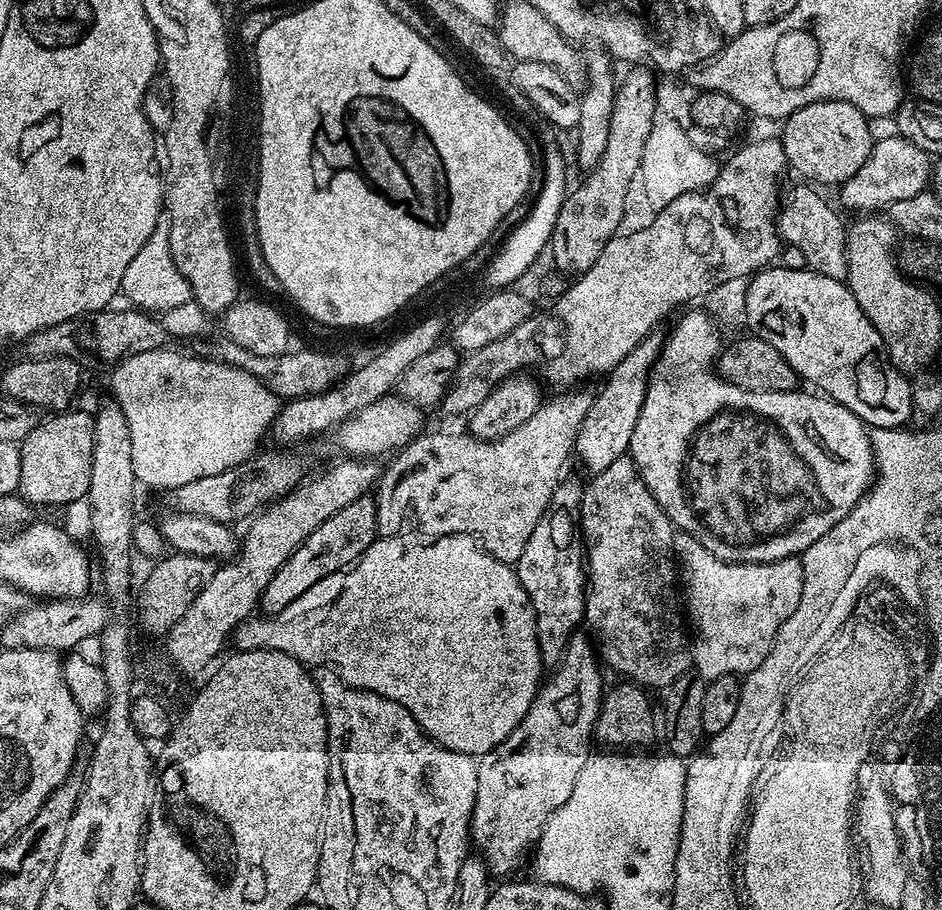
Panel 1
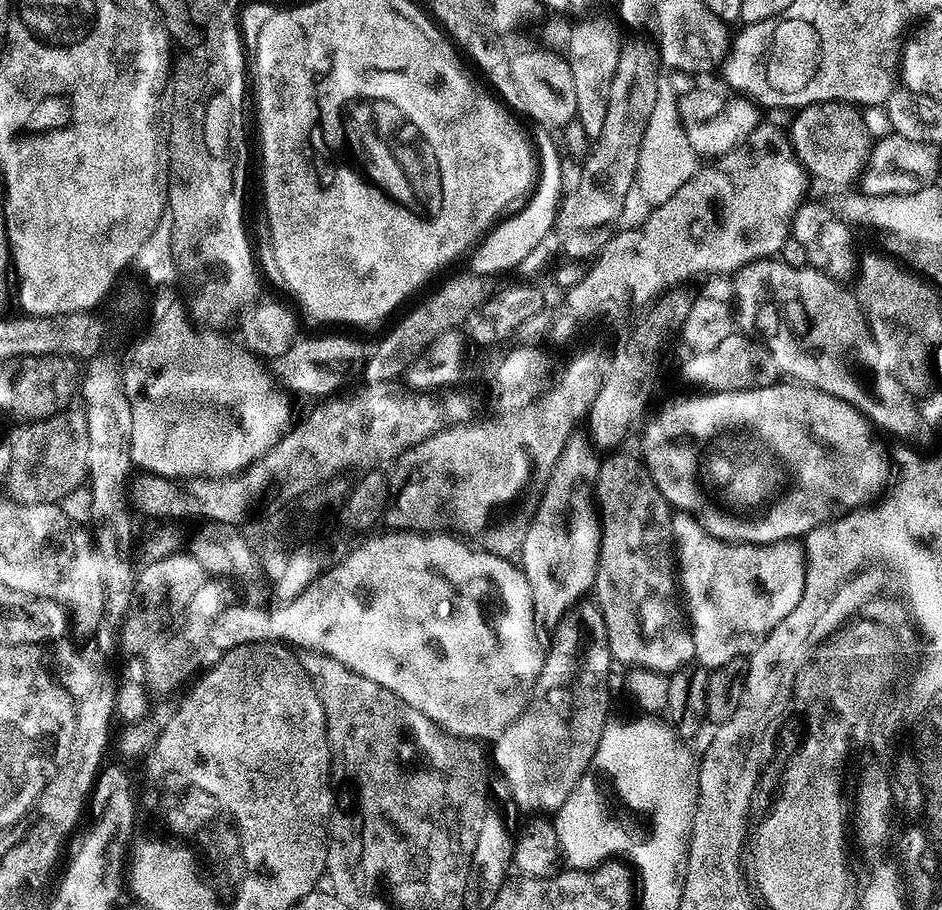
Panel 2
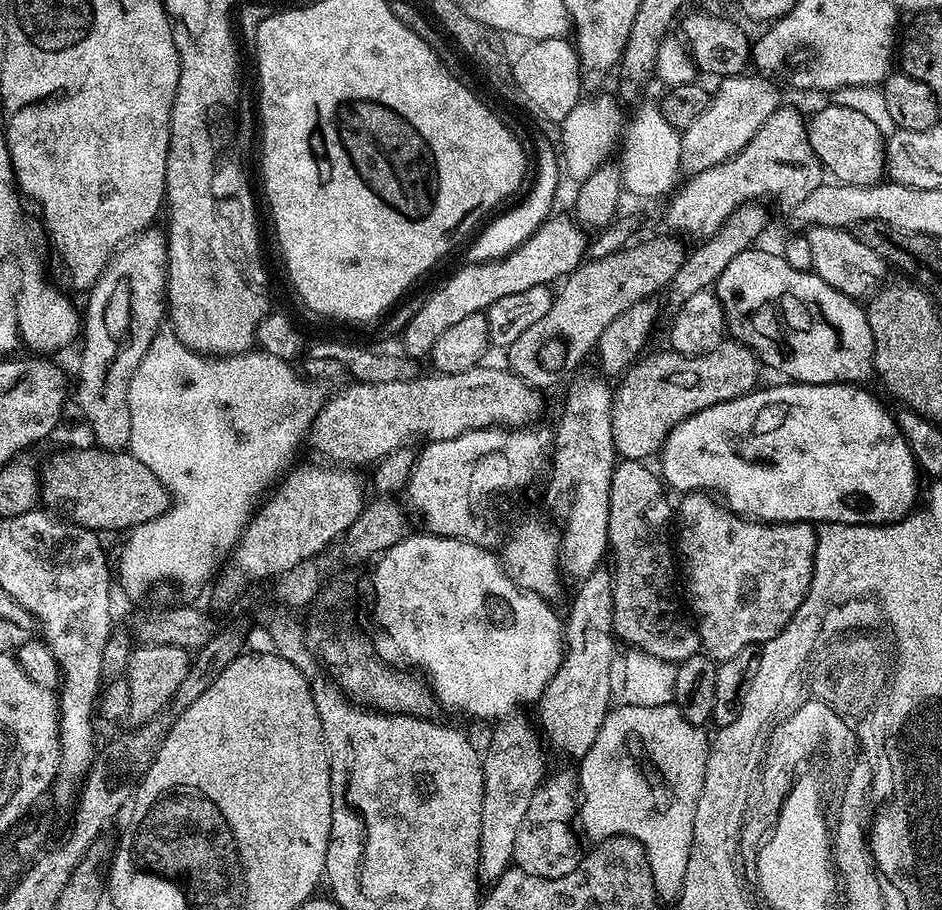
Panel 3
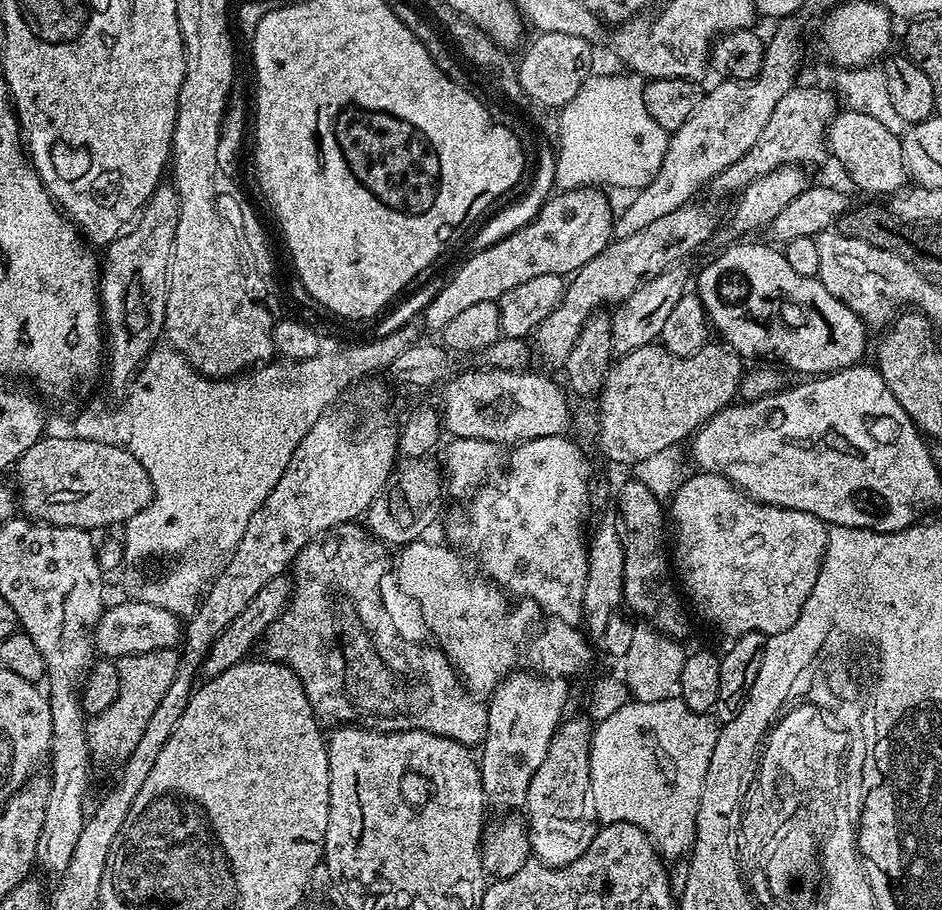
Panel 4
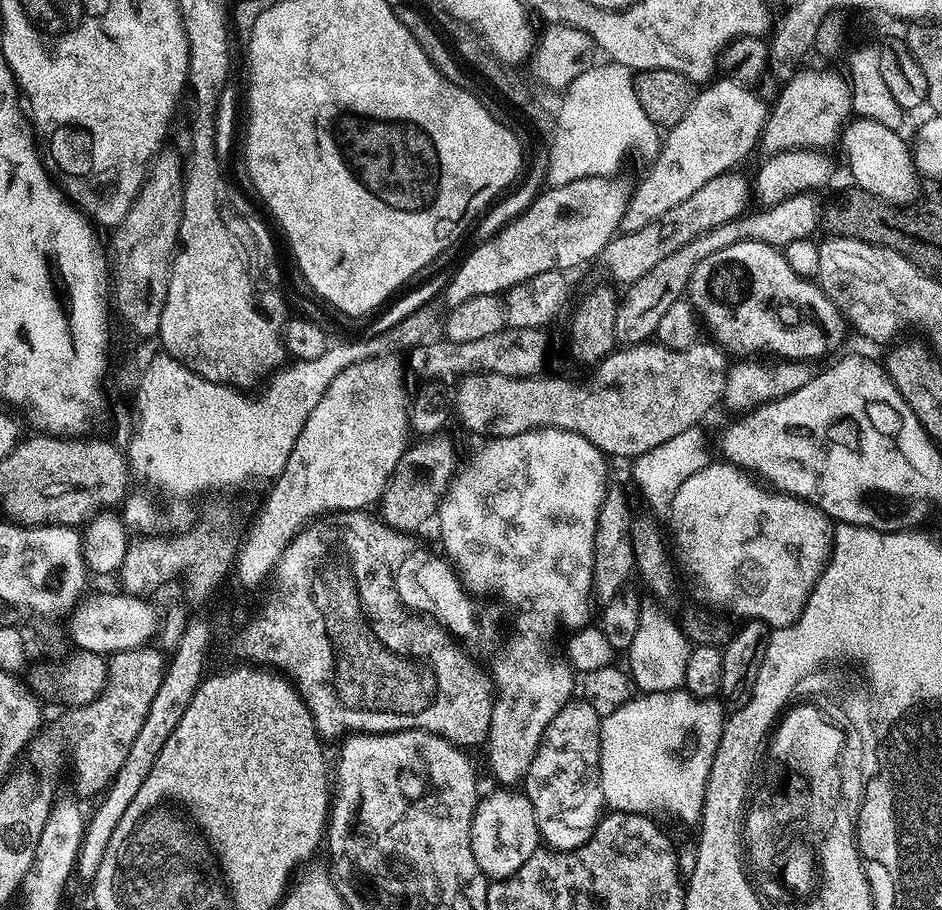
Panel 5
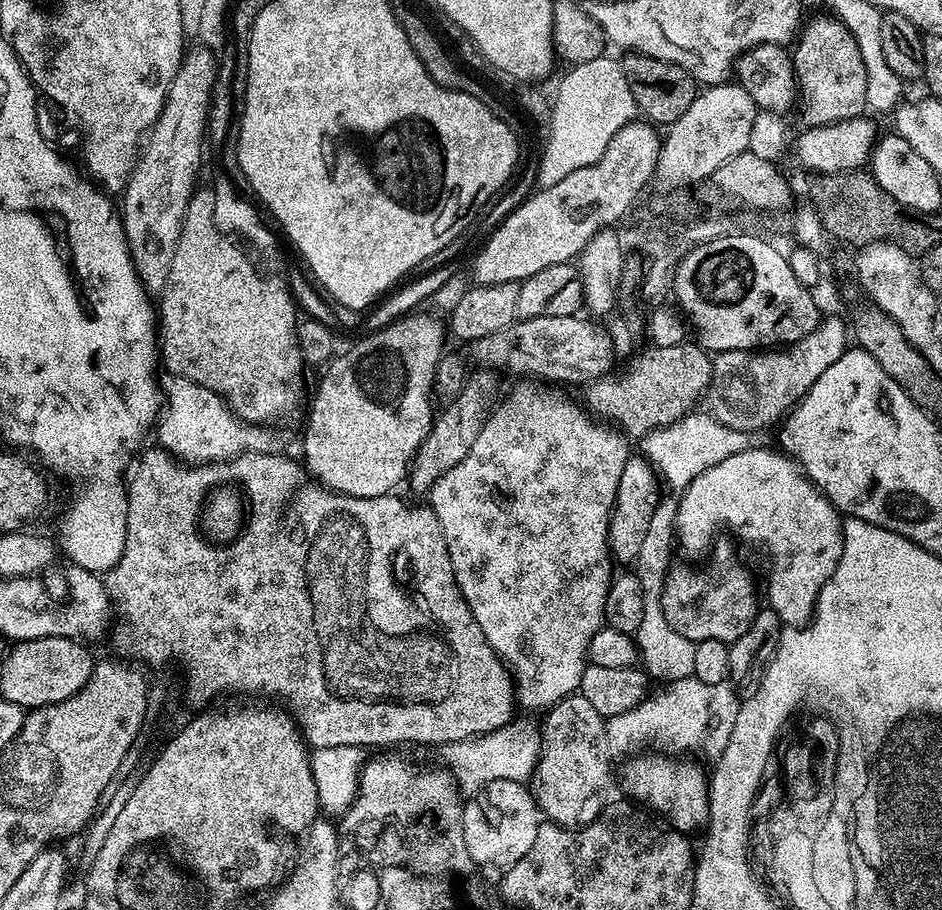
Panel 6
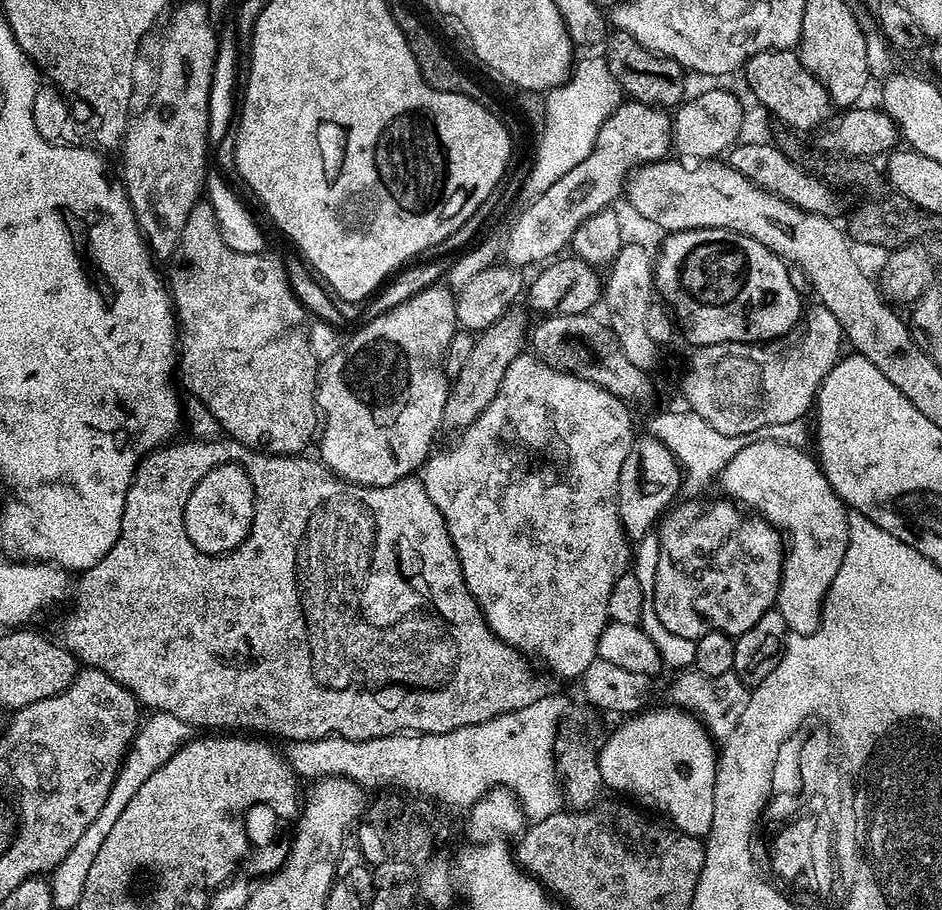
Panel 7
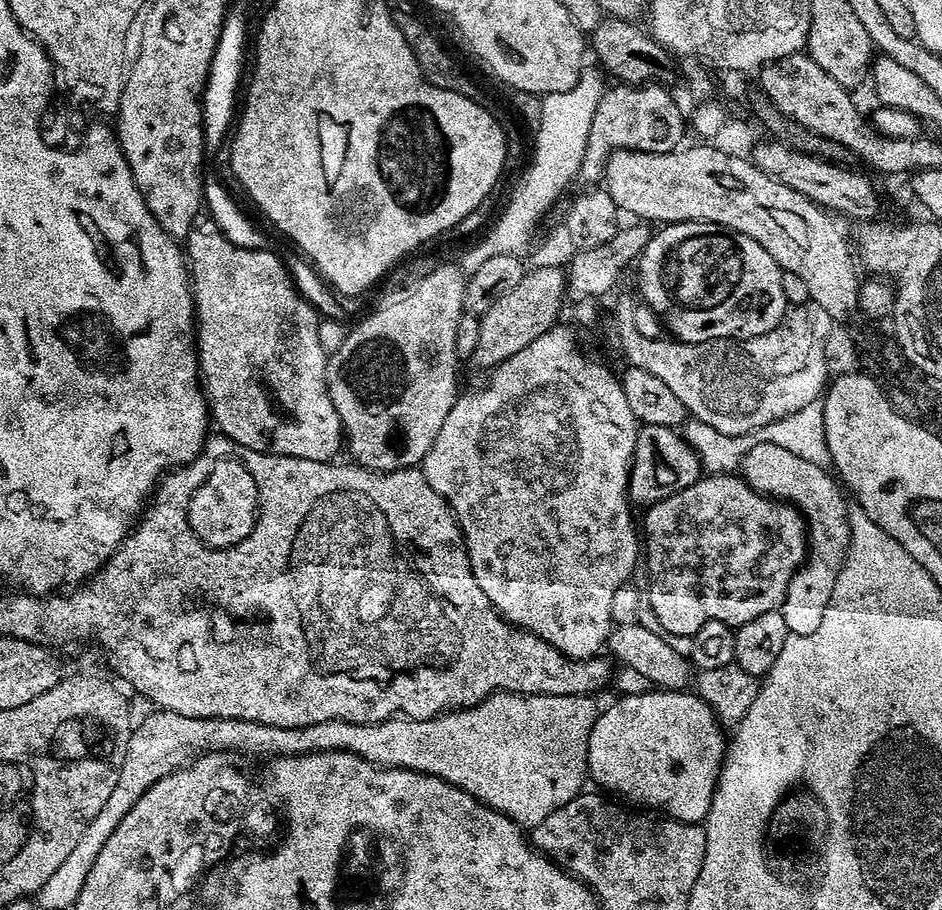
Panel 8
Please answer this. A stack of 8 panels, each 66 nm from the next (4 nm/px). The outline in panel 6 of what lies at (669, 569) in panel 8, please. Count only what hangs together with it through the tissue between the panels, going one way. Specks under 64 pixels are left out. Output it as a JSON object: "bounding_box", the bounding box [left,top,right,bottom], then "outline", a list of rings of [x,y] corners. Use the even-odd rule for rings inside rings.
{"bounding_box":[662,539,758,646],"outline":[[[731,539],[715,541],[711,549],[712,569],[703,576],[692,568],[673,567],[665,578],[662,590],[662,610],[670,626],[692,641],[717,640],[731,646],[754,622],[758,611],[756,584],[732,553]]]}

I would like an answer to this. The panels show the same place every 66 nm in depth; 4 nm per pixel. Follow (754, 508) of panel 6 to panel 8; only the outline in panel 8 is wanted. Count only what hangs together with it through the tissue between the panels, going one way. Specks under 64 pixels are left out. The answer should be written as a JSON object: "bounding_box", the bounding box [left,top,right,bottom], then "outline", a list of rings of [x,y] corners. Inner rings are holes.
{"bounding_box":[742,443,852,635],"outline":[[[768,443],[754,445],[743,456],[742,475],[751,488],[758,489],[765,496],[794,505],[804,515],[804,522],[808,526],[808,555],[794,578],[790,578],[782,611],[791,635],[814,634],[814,630],[818,630],[818,625],[822,623],[822,614],[826,614],[826,606],[834,594],[834,582],[838,582],[838,574],[842,570],[842,562],[846,562],[852,537],[852,522],[848,504],[844,501],[845,493],[831,471],[819,469],[813,463],[798,458],[798,454]]]}

